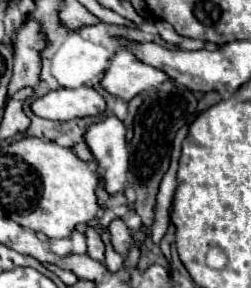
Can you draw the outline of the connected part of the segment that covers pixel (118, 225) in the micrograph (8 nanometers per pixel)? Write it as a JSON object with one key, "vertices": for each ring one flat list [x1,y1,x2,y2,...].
{"vertices":[[114,220,108,226,108,232,110,232,110,242,114,250,118,250,118,254,126,254,128,248,132,246,132,236,128,232,128,226,122,220]]}

